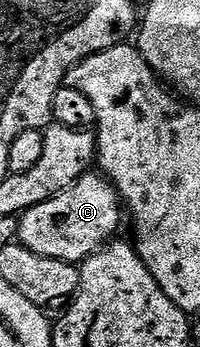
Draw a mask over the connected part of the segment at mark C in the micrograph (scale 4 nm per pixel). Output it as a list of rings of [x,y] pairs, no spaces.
[[[89,174],[66,191],[23,213],[19,217],[18,240],[34,254],[79,265],[119,233],[116,231],[120,228],[120,212],[122,216],[122,201],[112,183],[103,175]]]

